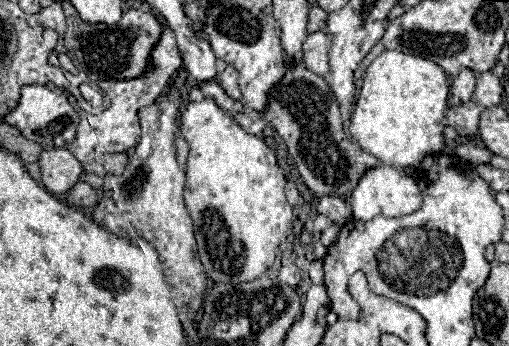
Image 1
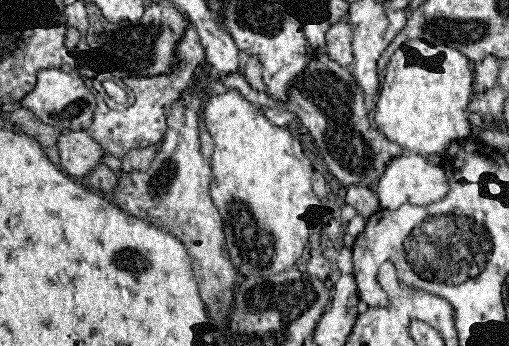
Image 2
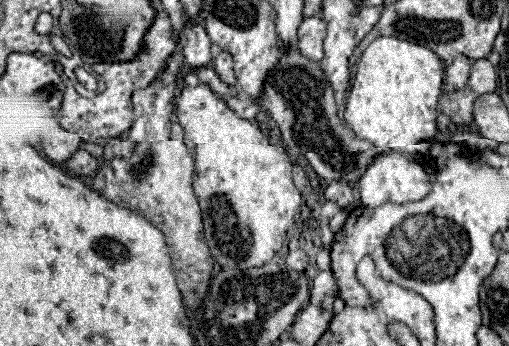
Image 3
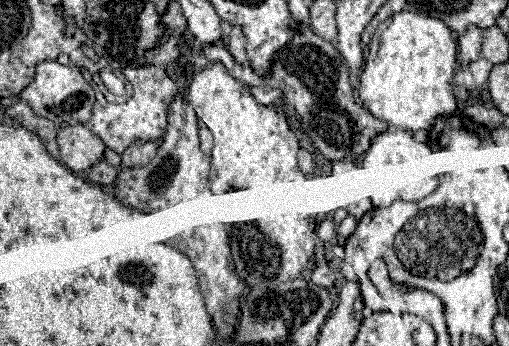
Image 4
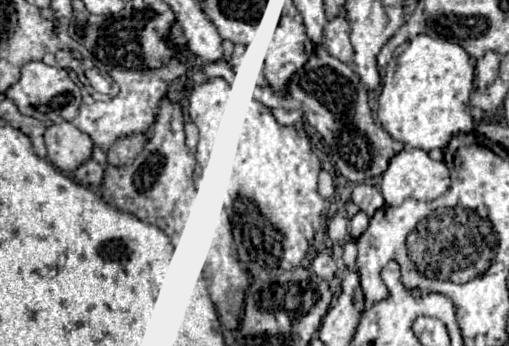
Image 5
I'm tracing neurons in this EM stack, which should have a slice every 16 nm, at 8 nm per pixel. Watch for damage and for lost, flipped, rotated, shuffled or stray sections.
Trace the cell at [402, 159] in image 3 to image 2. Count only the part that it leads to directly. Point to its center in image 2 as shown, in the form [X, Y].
[411, 179]

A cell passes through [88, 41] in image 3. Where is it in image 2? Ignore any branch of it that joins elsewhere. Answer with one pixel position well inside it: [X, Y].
[148, 48]

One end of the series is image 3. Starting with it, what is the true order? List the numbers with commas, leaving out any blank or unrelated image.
3, 1, 2, 4, 5

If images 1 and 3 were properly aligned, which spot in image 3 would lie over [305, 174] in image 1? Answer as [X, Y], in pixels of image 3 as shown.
[313, 160]

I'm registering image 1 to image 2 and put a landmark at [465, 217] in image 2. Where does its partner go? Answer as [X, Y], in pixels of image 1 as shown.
[438, 230]

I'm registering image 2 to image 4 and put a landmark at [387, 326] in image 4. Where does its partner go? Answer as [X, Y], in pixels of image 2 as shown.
[382, 320]

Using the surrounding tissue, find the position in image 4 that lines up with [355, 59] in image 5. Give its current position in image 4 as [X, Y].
[339, 37]

